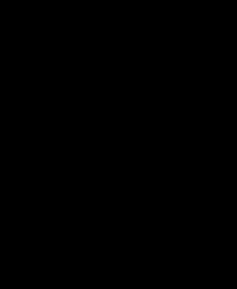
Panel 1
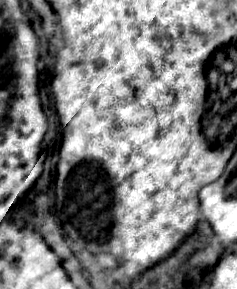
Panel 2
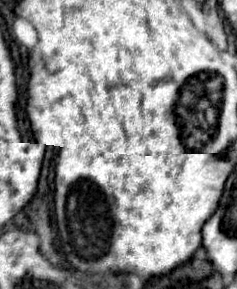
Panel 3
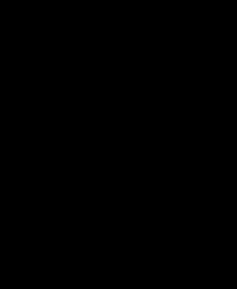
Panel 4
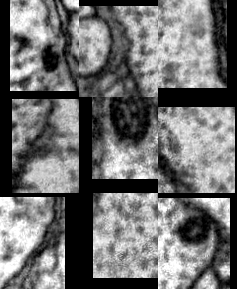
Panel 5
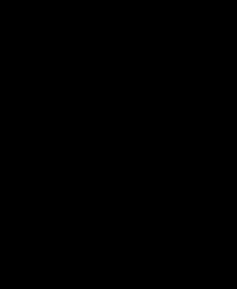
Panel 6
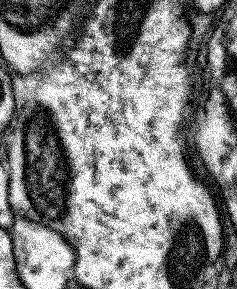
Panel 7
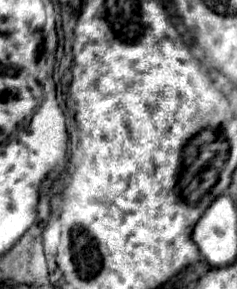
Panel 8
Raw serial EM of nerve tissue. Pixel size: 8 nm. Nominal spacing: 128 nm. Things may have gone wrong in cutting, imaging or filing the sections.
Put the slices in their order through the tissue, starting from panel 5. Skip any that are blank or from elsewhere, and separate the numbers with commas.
5, 8, 7, 2, 3

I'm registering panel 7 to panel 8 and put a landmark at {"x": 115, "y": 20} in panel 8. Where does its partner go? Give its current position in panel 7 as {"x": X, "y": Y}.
{"x": 130, "y": 56}

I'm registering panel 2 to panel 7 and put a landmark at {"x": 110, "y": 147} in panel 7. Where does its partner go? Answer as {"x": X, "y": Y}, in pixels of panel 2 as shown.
{"x": 152, "y": 118}

